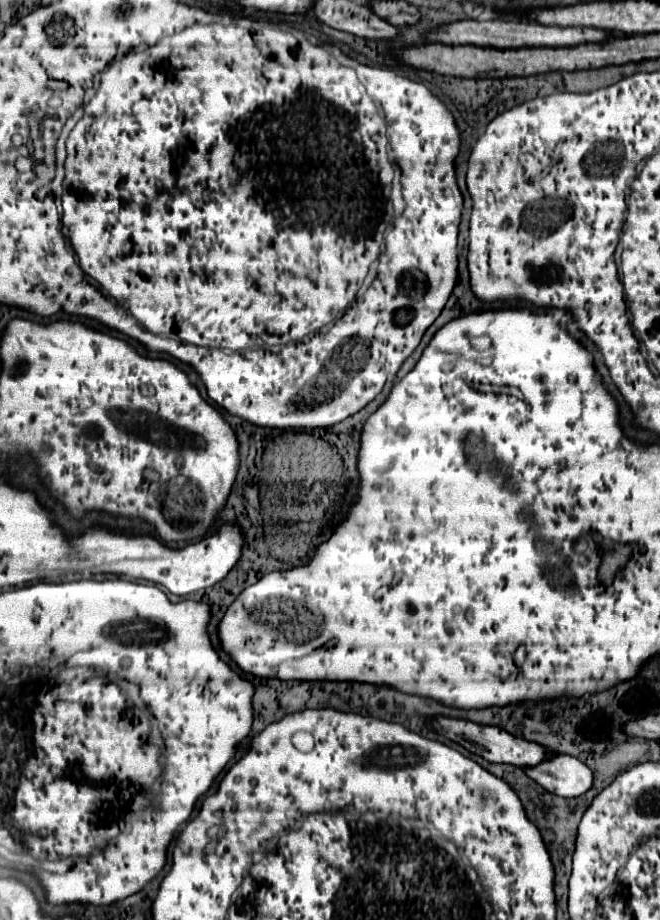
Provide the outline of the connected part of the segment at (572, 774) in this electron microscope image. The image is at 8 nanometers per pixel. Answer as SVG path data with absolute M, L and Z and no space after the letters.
M557 754L553 764L541 764L541 768L525 768L525 772L545 790L563 798L583 796L593 786L591 768L567 754Z

